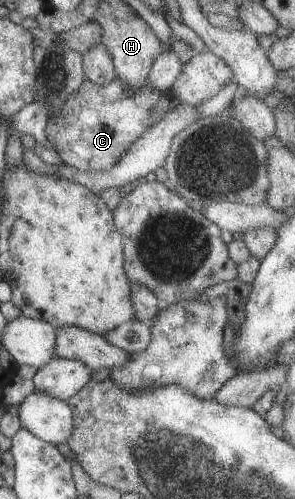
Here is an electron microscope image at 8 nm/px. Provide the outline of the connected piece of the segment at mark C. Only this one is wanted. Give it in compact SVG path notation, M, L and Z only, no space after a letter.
M116 76L102 86L83 80L78 88L66 98L65 103L61 106L61 113L58 113L57 117L47 118L45 137L53 150L57 152L57 158L72 170L80 172L107 171L120 160L125 150L148 127L152 126L148 123L150 111L162 94L164 92L153 89L148 84L147 78L146 83L139 88L139 91L133 91L132 87L127 89L127 84L117 79Z

